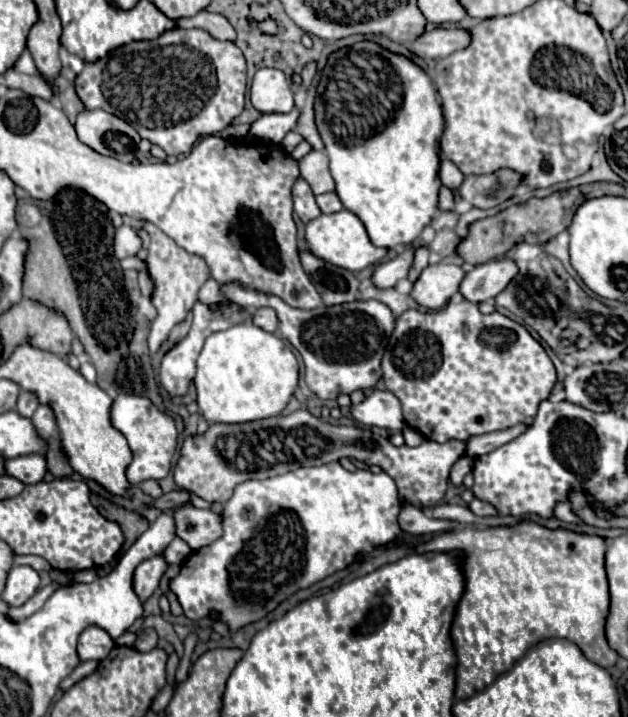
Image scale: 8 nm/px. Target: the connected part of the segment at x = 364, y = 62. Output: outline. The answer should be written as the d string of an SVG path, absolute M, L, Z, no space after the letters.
M362 40L328 56L320 74L314 110L316 126L330 158L336 194L344 208L362 220L374 246L394 248L396 244L412 244L438 208L438 144L444 132L444 116L432 78L410 58Z

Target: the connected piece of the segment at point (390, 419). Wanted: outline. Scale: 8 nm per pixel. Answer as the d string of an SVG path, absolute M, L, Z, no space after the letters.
M374 390L364 402L352 406L352 416L364 426L402 430L404 416L400 400L388 390Z

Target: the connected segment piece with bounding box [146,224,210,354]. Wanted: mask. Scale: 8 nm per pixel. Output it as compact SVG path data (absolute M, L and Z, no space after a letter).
M146 224L146 230L152 238L150 248L148 248L146 266L148 266L148 274L152 278L152 284L154 284L152 304L158 310L158 316L152 322L152 328L148 334L148 346L150 346L150 354L156 354L158 348L168 340L172 328L186 320L188 312L192 310L192 306L196 302L200 286L210 278L210 272L206 270L206 262L202 262L202 258L182 250L170 236L166 236L154 224Z

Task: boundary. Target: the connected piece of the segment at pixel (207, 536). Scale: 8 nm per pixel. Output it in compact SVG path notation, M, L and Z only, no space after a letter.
M184 504L174 510L174 534L180 536L192 550L200 550L222 536L222 520L212 510L200 510Z

